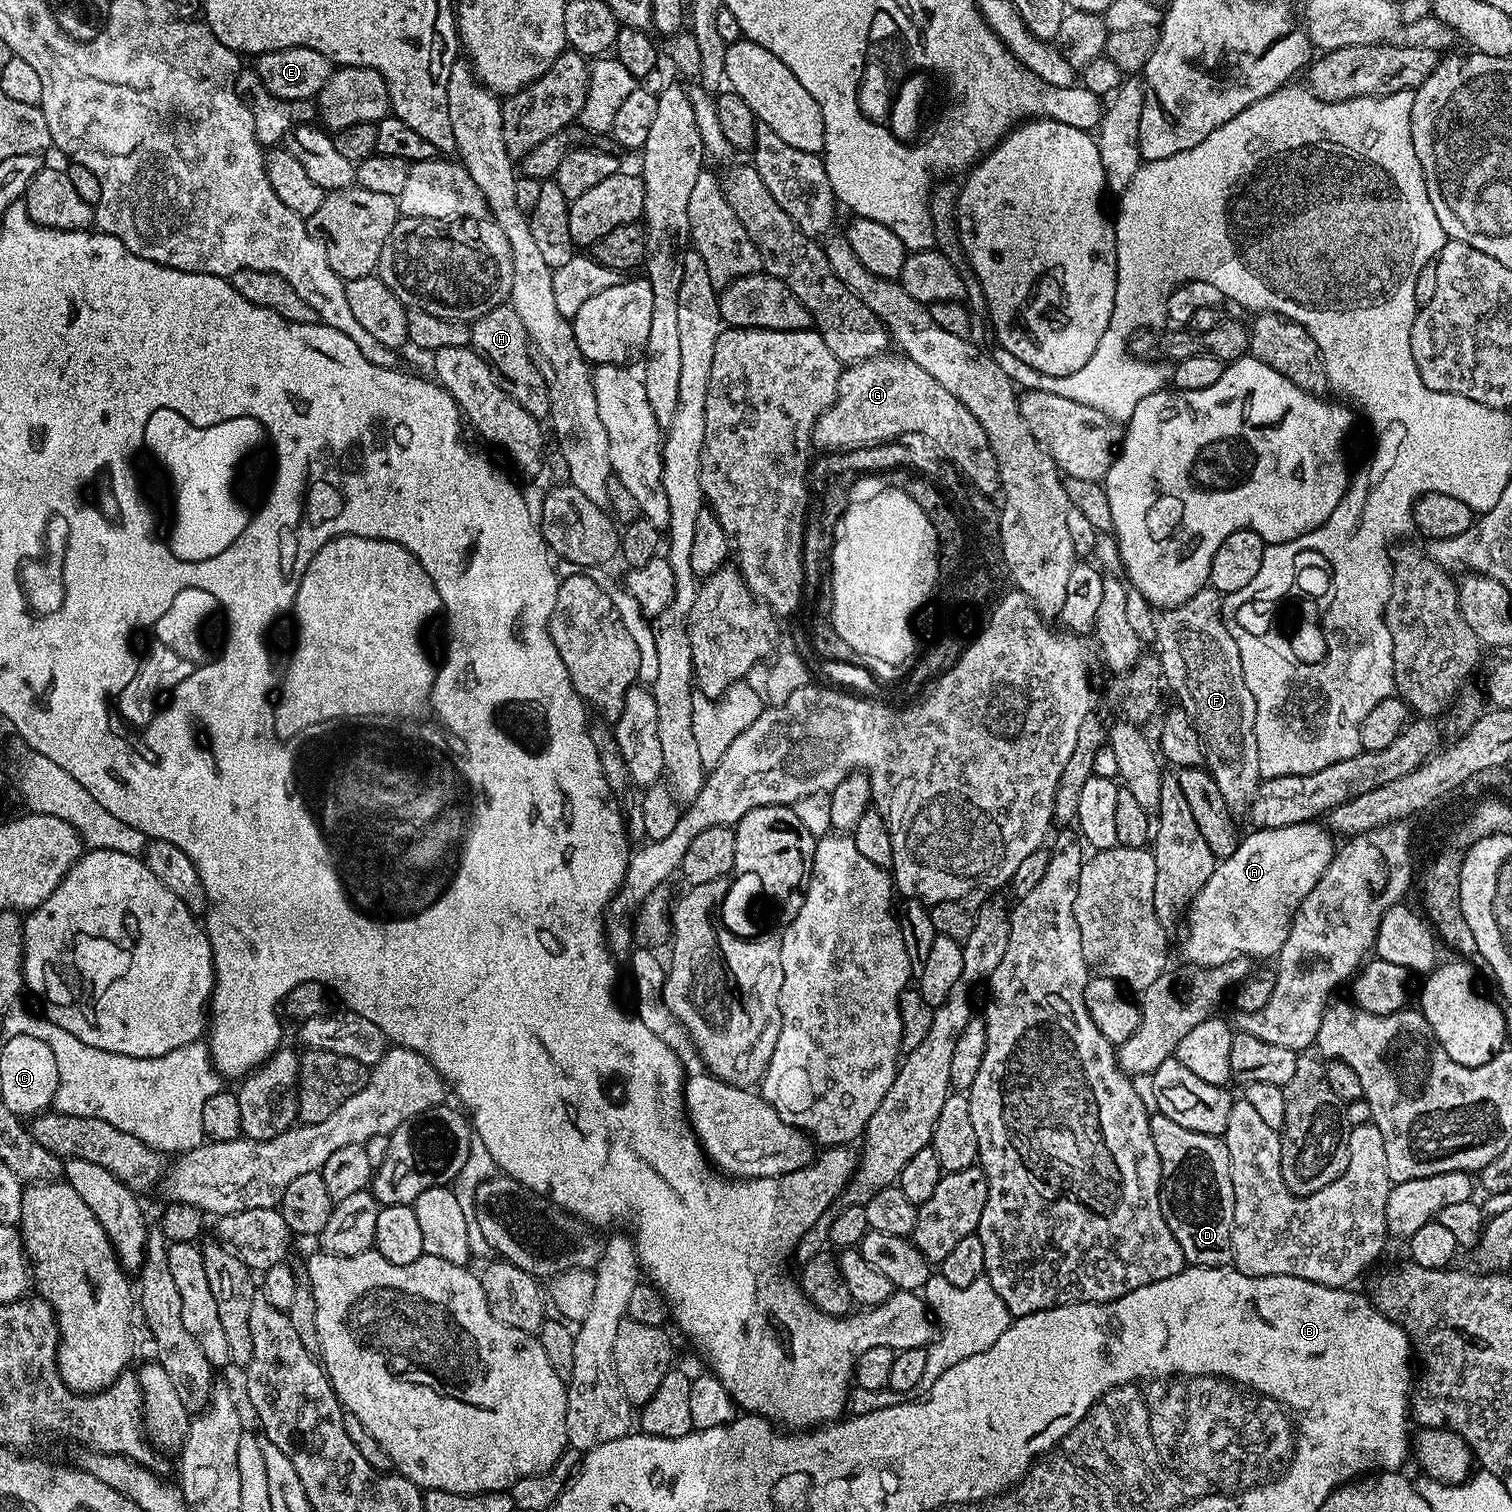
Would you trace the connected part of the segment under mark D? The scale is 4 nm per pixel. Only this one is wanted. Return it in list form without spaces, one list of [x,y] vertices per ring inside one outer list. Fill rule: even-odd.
[[[1153,1111],[1148,1117],[1154,1150],[1160,1159],[1160,1205],[1166,1226],[1178,1238],[1189,1265],[1223,1268],[1233,1263],[1232,1228],[1235,1226],[1234,1182],[1231,1181],[1230,1150],[1223,1139],[1178,1126],[1166,1114]]]

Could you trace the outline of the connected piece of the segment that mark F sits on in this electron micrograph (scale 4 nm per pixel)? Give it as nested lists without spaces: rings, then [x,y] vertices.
[[[1206,586],[1176,608],[1163,609],[1155,617],[1156,641],[1164,680],[1176,695],[1175,703],[1183,708],[1198,730],[1204,745],[1203,763],[1218,782],[1222,798],[1232,814],[1247,813],[1260,790],[1258,738],[1254,734],[1256,703],[1242,674],[1238,646],[1226,630],[1220,613],[1221,593]]]

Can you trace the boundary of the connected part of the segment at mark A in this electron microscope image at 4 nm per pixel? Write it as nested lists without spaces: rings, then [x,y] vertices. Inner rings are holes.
[[[1323,823],[1291,824],[1281,828],[1256,828],[1241,839],[1234,854],[1217,863],[1214,874],[1198,890],[1186,909],[1188,937],[1184,940],[1184,960],[1201,968],[1213,968],[1237,958],[1275,957],[1290,934],[1293,911],[1299,908],[1302,898],[1314,890],[1318,878],[1330,866],[1337,845],[1332,844],[1333,833]]]

